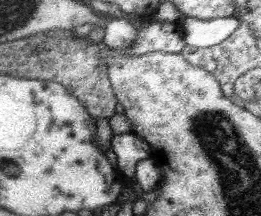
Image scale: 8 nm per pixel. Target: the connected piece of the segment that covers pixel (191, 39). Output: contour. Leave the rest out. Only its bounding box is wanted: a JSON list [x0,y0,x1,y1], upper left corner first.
[182,16,240,48]

